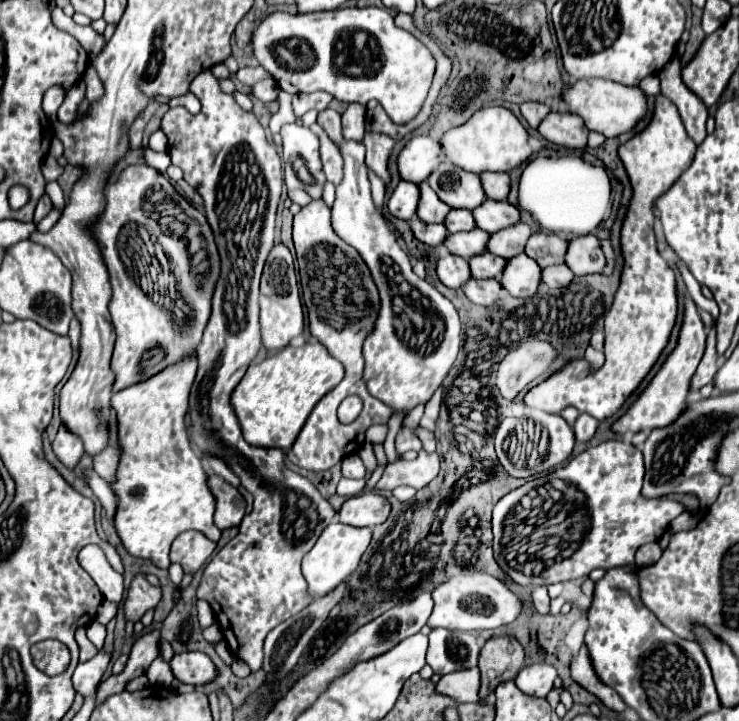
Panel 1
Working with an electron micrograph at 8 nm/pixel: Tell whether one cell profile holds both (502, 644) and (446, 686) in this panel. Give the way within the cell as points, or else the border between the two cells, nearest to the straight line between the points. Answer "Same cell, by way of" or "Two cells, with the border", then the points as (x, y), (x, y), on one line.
Two cells, with the border (477, 667), (479, 668), (481, 673), (481, 685), (479, 688), (479, 698), (481, 700)

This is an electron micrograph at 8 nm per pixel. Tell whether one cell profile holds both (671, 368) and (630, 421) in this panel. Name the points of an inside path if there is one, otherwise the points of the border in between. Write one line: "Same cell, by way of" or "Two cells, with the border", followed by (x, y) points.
Same cell, by way of (638, 413)

